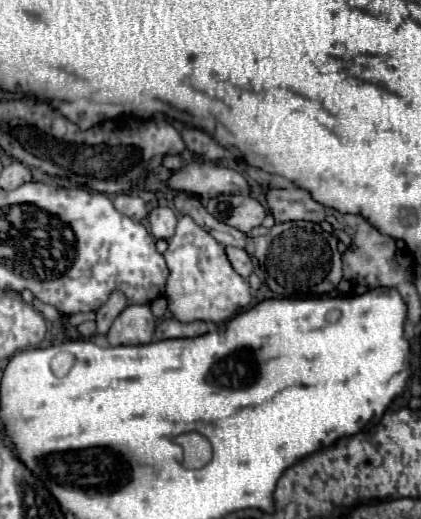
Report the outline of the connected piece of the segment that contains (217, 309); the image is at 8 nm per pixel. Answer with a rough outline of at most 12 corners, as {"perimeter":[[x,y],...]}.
{"perimeter":[[183,216],[163,254],[179,322],[251,302],[225,248]]}

